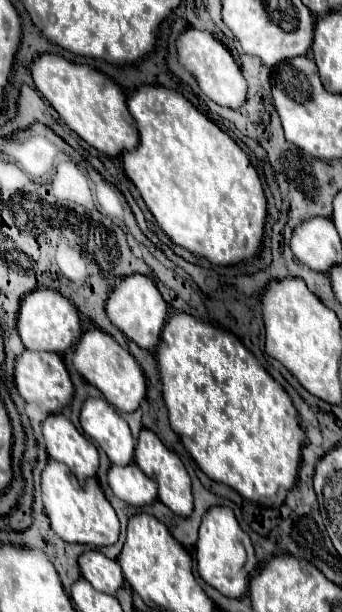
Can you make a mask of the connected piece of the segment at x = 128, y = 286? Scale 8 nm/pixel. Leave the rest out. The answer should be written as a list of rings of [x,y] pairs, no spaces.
[[[128,275],[124,279],[120,279],[106,303],[106,313],[110,317],[110,321],[114,321],[114,325],[130,339],[134,341],[138,347],[152,351],[158,345],[160,339],[160,331],[166,323],[168,317],[168,303],[162,299],[160,291],[156,289],[154,281],[146,275]]]

